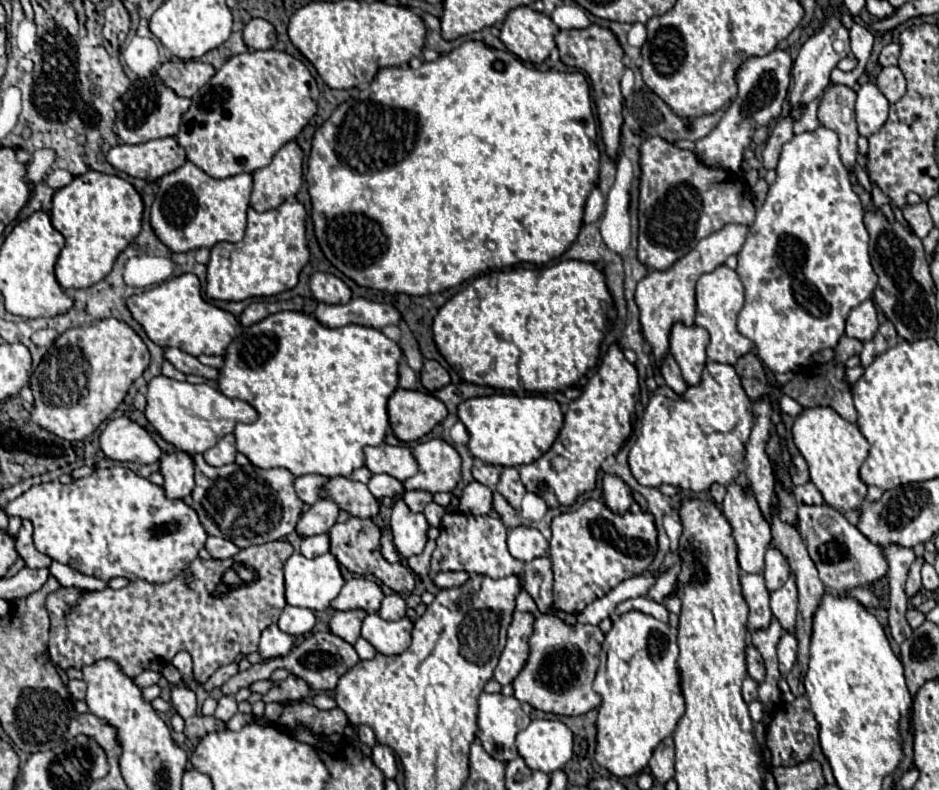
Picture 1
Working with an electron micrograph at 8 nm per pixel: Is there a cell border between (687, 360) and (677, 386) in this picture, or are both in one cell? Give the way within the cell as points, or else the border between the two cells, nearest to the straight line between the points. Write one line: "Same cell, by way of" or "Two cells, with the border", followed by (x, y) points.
Two cells, with the border (669, 353), (674, 357), (674, 360), (676, 360), (676, 362), (678, 363), (682, 376), (689, 385)

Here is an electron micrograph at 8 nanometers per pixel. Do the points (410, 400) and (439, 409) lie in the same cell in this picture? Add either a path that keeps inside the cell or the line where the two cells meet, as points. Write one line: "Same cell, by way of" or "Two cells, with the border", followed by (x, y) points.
Same cell, by way of (423, 409)

